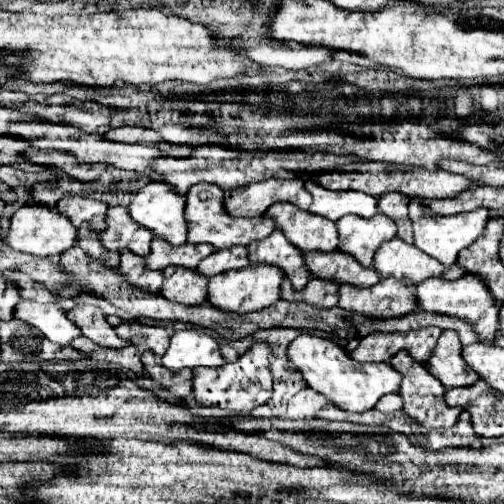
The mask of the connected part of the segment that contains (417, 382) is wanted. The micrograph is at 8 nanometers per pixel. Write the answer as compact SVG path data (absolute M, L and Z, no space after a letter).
M402 350L400 354L390 358L390 366L402 374L402 384L400 384L398 394L404 400L404 408L402 408L404 414L408 414L412 420L424 424L426 428L452 428L458 422L458 416L460 416L462 410L460 408L450 408L444 402L446 388L440 386L440 382L428 372L428 368L424 364L412 360L410 354L406 354Z

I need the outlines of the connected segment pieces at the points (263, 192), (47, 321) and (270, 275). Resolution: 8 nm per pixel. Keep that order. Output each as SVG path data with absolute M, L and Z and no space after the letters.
M300 178L254 182L224 194L224 210L240 218L262 216L276 202L290 202L298 210L308 210L312 196L304 190L304 182Z
M20 300L16 304L14 318L36 326L50 342L68 346L76 336L80 336L80 328L66 318L66 314L58 308L58 304L40 304L32 300Z
M264 264L262 266L246 266L242 270L230 270L230 272L210 278L206 300L214 308L218 308L222 312L230 312L230 314L244 316L244 314L260 312L260 310L276 306L282 278L284 278L284 274L276 266L264 266Z

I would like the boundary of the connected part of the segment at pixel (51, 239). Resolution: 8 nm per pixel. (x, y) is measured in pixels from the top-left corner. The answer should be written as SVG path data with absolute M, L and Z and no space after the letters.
M26 204L26 206L18 208L14 212L14 216L10 218L10 230L4 236L4 240L16 252L24 252L24 254L32 254L32 256L42 256L44 258L44 256L62 254L64 250L74 246L76 232L78 230L70 224L68 218L64 218L62 214L50 210L48 206Z

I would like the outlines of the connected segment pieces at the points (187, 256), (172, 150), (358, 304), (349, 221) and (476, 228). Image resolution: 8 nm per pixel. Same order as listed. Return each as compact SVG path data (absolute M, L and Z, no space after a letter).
M154 238L150 244L150 254L146 256L146 266L150 270L164 270L166 266L180 266L180 268L196 268L198 262L210 256L216 248L208 244L182 244L170 246L168 242Z
M162 142L162 144L158 144L158 148L160 148L160 152L162 154L168 154L168 156L190 156L192 152L194 152L194 146L184 146L184 144L168 144L168 142Z
M384 278L376 286L364 290L340 286L338 306L374 320L400 318L416 308L416 296L412 294L412 288L404 286L404 282L396 278Z
M350 214L340 218L336 228L340 234L338 250L356 258L364 268L372 266L372 258L378 246L396 236L396 222L384 214L376 214L372 218Z
M412 198L408 216L410 216L412 226L414 226L414 244L416 244L416 248L420 248L428 256L436 258L440 264L452 266L458 258L458 252L462 248L470 246L482 234L486 222L490 218L490 212L486 208L478 208L478 210L472 210L472 212L454 214L454 216L436 216L428 208L424 210L424 204L420 204L420 198Z

